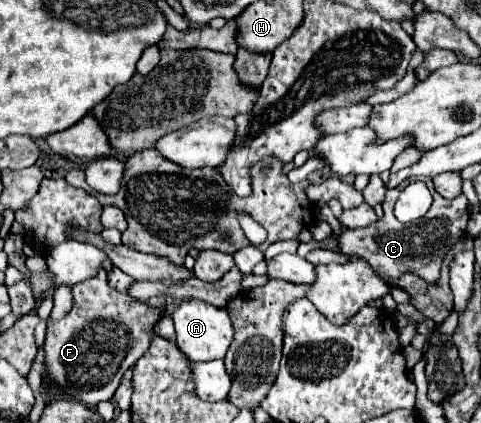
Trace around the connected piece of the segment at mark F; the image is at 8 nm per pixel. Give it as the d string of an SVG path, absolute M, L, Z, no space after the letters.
M99 271L93 279L87 279L75 287L71 287L73 295L73 307L71 311L59 319L47 323L47 335L45 335L45 355L47 355L47 387L57 385L63 387L65 393L77 401L85 401L85 405L97 405L99 401L109 401L119 387L121 377L125 371L137 363L137 359L147 351L151 337L153 337L153 325L163 317L163 309L149 307L143 301L135 301L125 293L119 293L109 287L107 283L107 271Z

